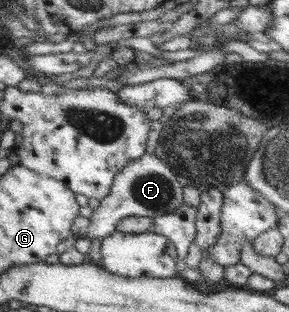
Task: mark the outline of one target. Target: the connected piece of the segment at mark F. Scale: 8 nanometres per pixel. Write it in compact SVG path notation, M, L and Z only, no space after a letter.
M146 154L133 161L116 177L112 194L101 200L99 209L94 211L85 238L102 240L118 231L118 224L129 216L148 216L158 218L178 210L184 204L184 186L194 183L184 176L177 175L158 154Z

